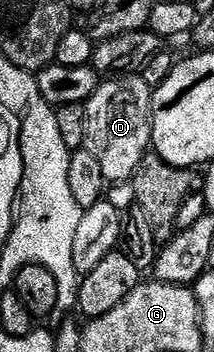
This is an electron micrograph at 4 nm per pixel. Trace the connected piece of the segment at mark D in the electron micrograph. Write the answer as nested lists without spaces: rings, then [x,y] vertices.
[[[123,74],[119,78],[100,81],[88,100],[89,112],[83,149],[99,161],[108,183],[131,182],[141,160],[152,149],[151,99],[153,88],[139,74]]]

